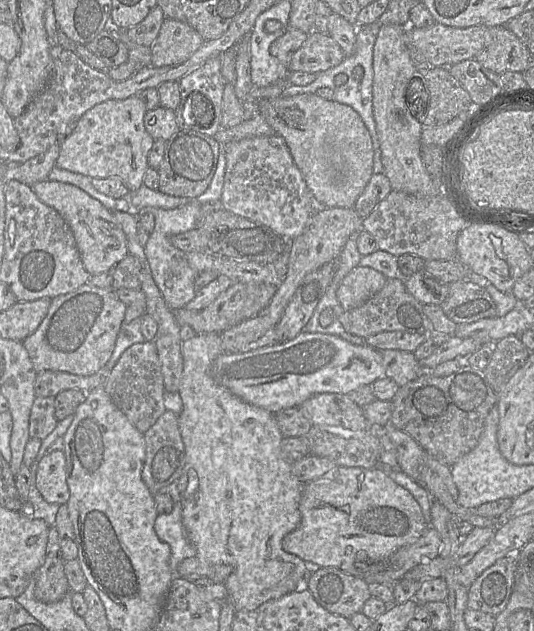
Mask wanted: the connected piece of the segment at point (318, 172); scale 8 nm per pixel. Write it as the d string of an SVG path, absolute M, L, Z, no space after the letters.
M301 94L292 97L263 98L257 102L258 114L281 137L294 163L320 207L353 208L373 176L373 143L360 115L350 106L326 100L316 94Z

